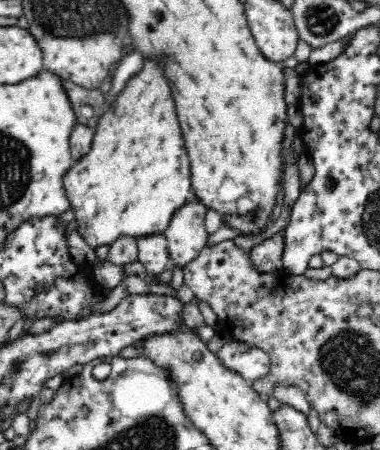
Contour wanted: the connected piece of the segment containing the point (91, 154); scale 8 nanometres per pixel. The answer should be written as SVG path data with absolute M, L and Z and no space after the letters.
M145 59L143 69L129 79L127 86L117 95L117 99L109 107L109 111L104 114L96 125L96 132L93 136L89 151L83 154L77 161L66 169L65 175L62 177L62 195L68 201L68 209L75 215L75 223L77 223L76 232L83 238L83 241L92 248L101 247L101 245L111 245L115 243L119 237L135 237L142 238L153 234L163 234L167 229L169 222L178 209L181 209L190 199L192 199L191 185L191 162L185 147L184 138L182 137L182 129L179 127L178 116L176 115L176 107L173 96L170 95L169 84L166 83L165 76L162 75L162 69L158 65L158 61L154 59Z

